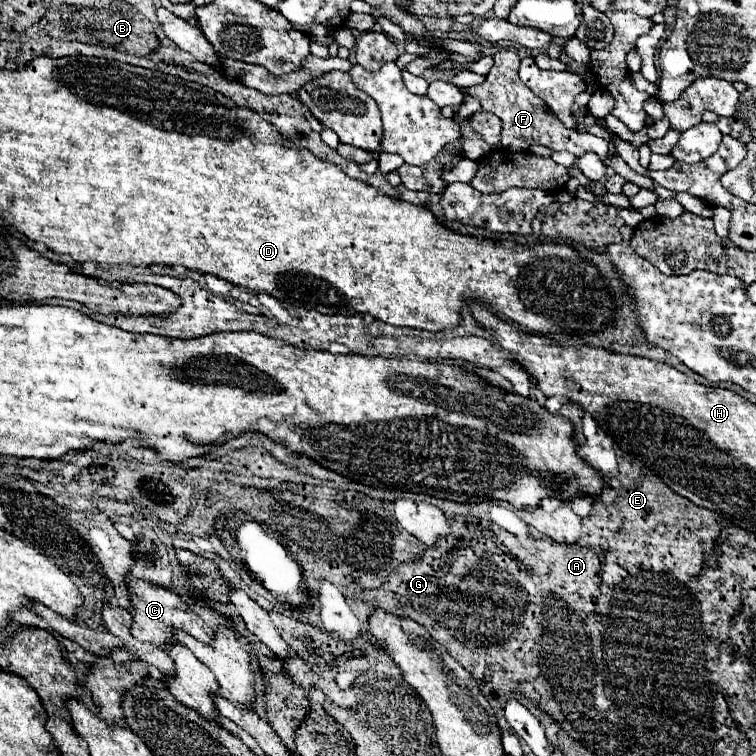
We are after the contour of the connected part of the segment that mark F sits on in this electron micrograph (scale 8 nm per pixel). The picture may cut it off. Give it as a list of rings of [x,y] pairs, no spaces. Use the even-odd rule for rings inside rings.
[[[501,48],[493,56],[493,60],[495,60],[495,64],[493,64],[491,72],[485,76],[485,82],[467,88],[467,94],[477,98],[485,110],[489,110],[489,112],[493,112],[495,116],[501,118],[501,122],[503,122],[501,146],[503,148],[509,148],[511,152],[527,152],[527,148],[531,144],[543,144],[543,146],[549,146],[549,148],[559,150],[559,152],[567,150],[575,156],[583,156],[587,150],[591,150],[599,158],[607,158],[607,164],[611,168],[615,168],[615,172],[621,174],[625,180],[637,184],[639,188],[653,190],[653,182],[649,178],[633,172],[617,154],[609,156],[607,140],[603,140],[599,136],[593,136],[593,134],[585,134],[585,132],[565,128],[557,120],[557,116],[553,116],[553,112],[549,112],[549,108],[545,108],[545,104],[541,100],[537,100],[537,96],[533,96],[533,92],[529,92],[529,88],[525,88],[525,84],[521,84],[521,80],[517,76],[517,68],[519,68],[521,58],[513,48]]]

